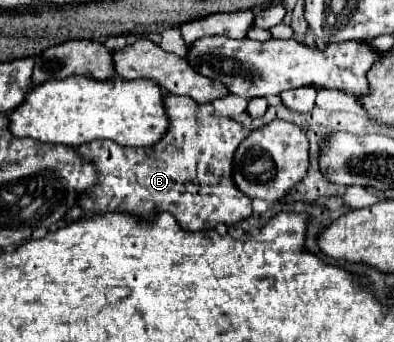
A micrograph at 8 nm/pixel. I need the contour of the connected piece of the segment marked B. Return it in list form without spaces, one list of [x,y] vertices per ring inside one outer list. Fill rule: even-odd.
[[[165,95],[165,109],[171,119],[163,141],[149,149],[129,149],[113,141],[91,141],[77,151],[95,163],[99,183],[85,191],[79,205],[85,211],[123,211],[145,219],[169,211],[185,231],[209,231],[217,223],[233,225],[251,215],[251,199],[237,191],[231,179],[231,163],[237,145],[247,135],[245,129],[219,117],[213,105],[197,105],[191,97]]]

